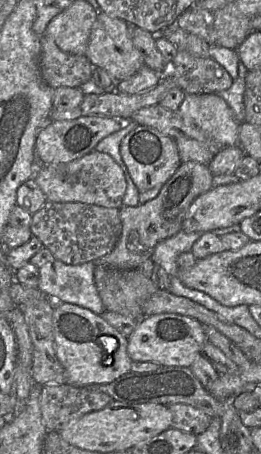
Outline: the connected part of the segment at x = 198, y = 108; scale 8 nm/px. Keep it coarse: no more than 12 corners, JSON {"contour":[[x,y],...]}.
{"contour":[[217,93],[186,94],[178,112],[222,147],[239,123]]}

